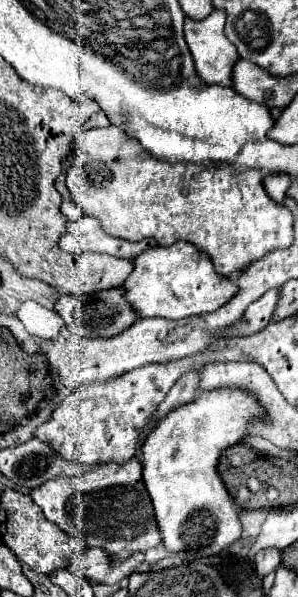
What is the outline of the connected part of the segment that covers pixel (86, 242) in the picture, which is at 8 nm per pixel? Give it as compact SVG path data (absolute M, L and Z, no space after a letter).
M81 216L79 220L69 222L67 232L59 240L59 248L65 252L71 252L73 256L91 256L91 254L99 254L92 252L101 252L101 254L111 254L117 258L127 258L127 260L133 260L135 256L139 256L143 250L151 246L155 246L155 242L151 242L149 238L145 238L143 242L127 242L115 236L109 236L101 228L99 220L91 216Z

